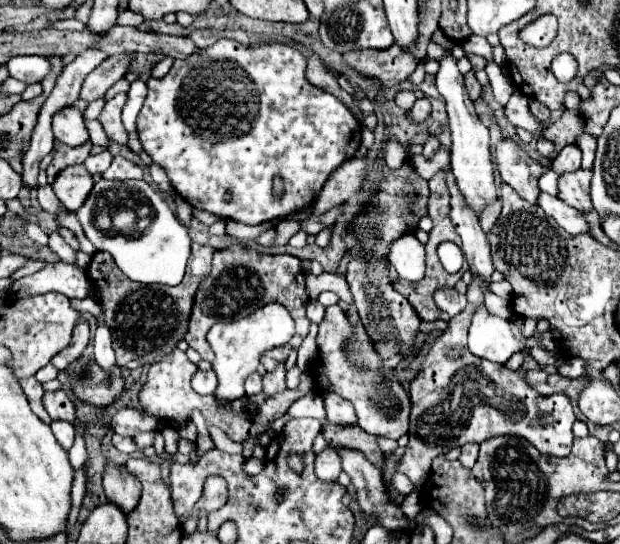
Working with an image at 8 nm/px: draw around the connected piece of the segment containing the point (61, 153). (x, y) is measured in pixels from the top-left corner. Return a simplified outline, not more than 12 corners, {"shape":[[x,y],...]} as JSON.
{"shape":[[92,141],[84,147],[56,145],[48,165],[48,183],[68,165],[84,163],[90,155]]}

